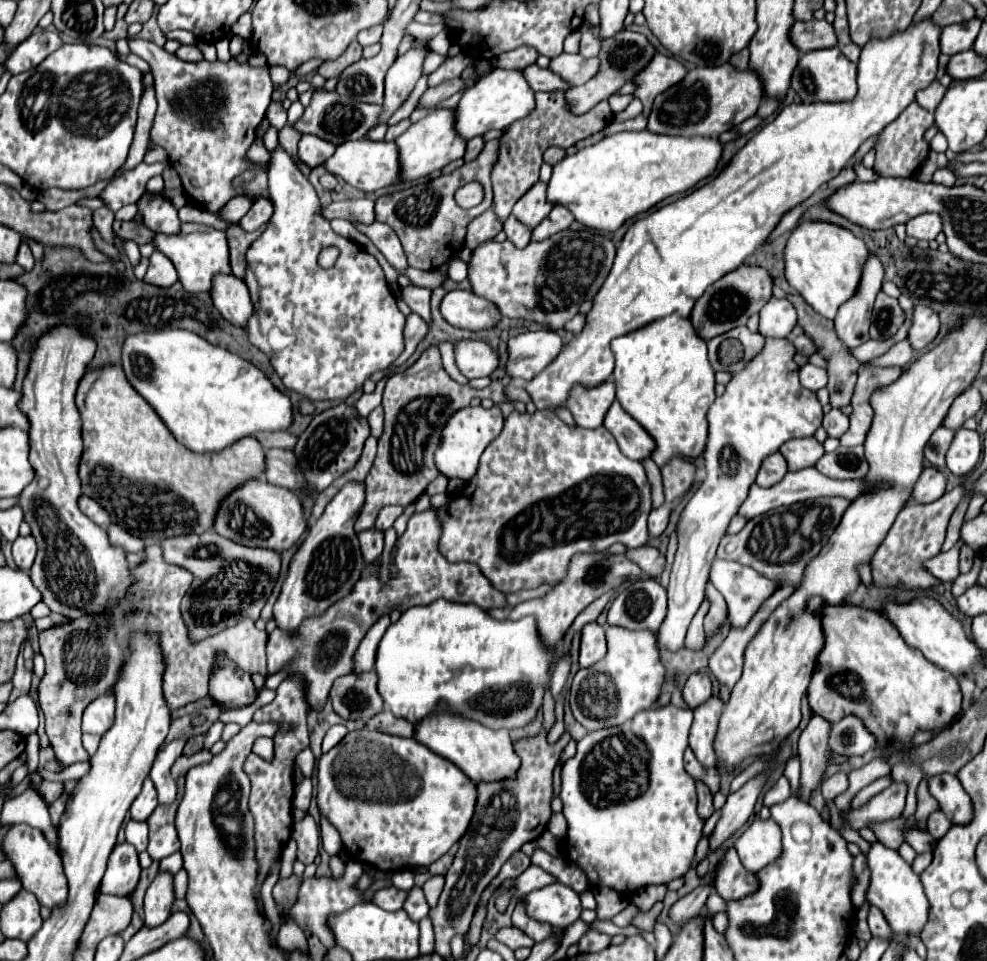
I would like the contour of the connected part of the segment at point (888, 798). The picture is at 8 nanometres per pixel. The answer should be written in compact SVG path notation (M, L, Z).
M892 783L888 789L872 797L864 807L848 813L848 823L852 829L862 829L868 821L888 821L898 817L906 805L906 783Z

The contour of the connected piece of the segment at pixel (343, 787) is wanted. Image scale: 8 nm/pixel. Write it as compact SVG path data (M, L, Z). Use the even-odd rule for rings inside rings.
M368 727L360 729L360 731L350 731L334 749L330 749L328 753L324 753L318 761L318 785L316 785L316 799L318 799L318 809L320 813L338 829L340 837L342 837L342 845L344 851L348 855L348 859L352 861L360 861L366 863L378 871L400 871L400 869L414 869L414 867L430 867L436 859L440 859L454 843L460 841L460 837L466 833L472 815L474 815L474 807L476 807L476 783L468 781L468 777L464 777L464 773L460 773L460 769L456 769L456 765L452 765L448 759L432 753L426 745L418 743L416 739L404 739L404 737L392 737L380 731L372 731Z

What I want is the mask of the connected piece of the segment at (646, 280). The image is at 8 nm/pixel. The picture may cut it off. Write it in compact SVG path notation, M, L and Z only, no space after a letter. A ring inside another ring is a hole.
M932 19L910 23L904 31L896 31L884 39L870 39L860 53L858 61L858 91L854 99L846 103L800 103L782 107L776 119L764 125L734 157L732 161L704 187L694 189L690 195L660 207L658 211L638 219L626 231L614 267L604 281L602 289L596 293L592 309L586 313L586 325L582 333L572 337L558 357L542 369L526 387L536 409L558 409L566 405L572 387L578 383L586 389L596 387L610 379L614 369L614 355L610 341L614 337L636 331L656 319L662 319L674 311L688 317L692 305L714 281L724 277L724 273L740 267L746 257L750 257L780 223L782 215L806 201L822 183L836 177L858 147L878 135L888 123L892 123L916 97L916 91L926 89L938 71L940 55L940 27Z

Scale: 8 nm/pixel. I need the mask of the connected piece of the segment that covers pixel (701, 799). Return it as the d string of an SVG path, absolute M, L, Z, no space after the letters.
M696 783L696 789L698 789L698 817L700 819L708 819L712 813L714 813L714 805L712 805L712 795L708 793L708 789L704 789L704 785Z

